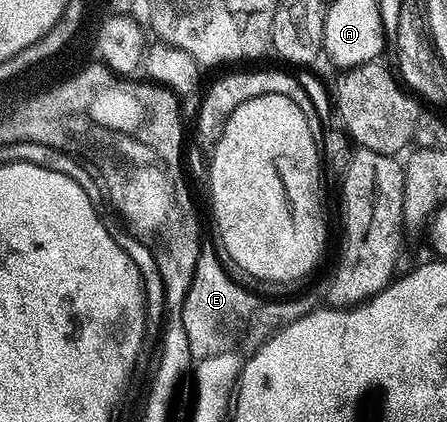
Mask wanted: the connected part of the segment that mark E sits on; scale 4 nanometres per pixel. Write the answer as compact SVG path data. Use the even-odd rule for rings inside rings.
M208 240L202 241L199 260L195 264L195 276L187 288L187 296L183 300L183 329L187 332L187 344L189 345L190 359L200 360L209 355L215 355L234 345L239 335L249 325L251 319L256 315L259 305L258 295L253 291L243 288L223 268L223 264L217 255L218 247L213 246Z

